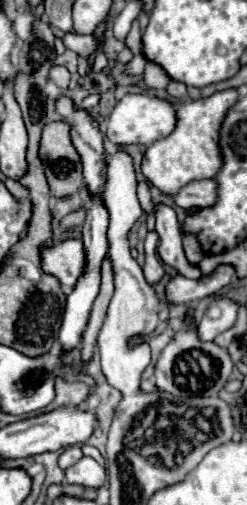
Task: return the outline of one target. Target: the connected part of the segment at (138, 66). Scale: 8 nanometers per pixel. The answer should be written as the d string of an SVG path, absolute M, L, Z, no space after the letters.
M133 56L127 64L125 64L125 74L129 76L141 76L145 70L145 58L143 56Z

